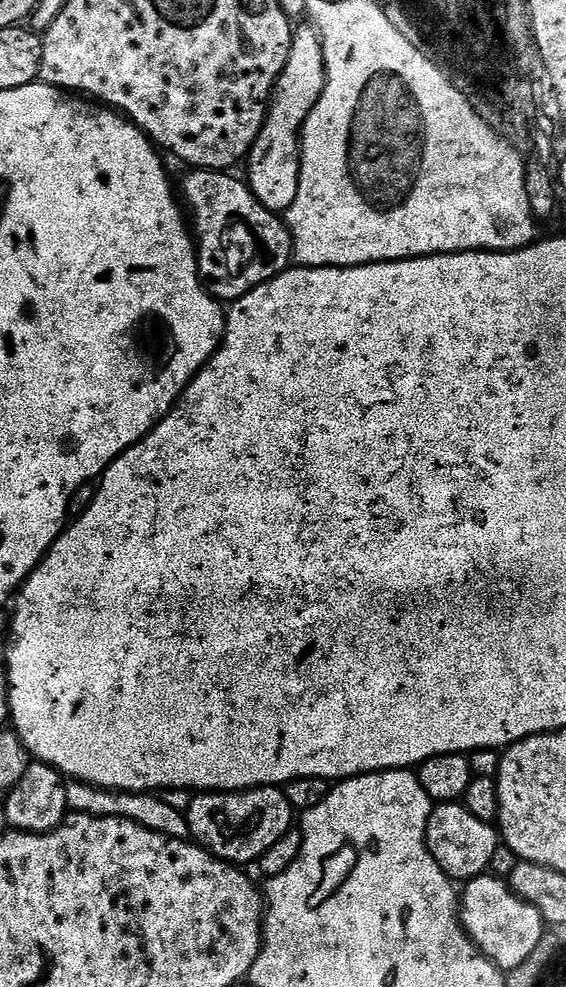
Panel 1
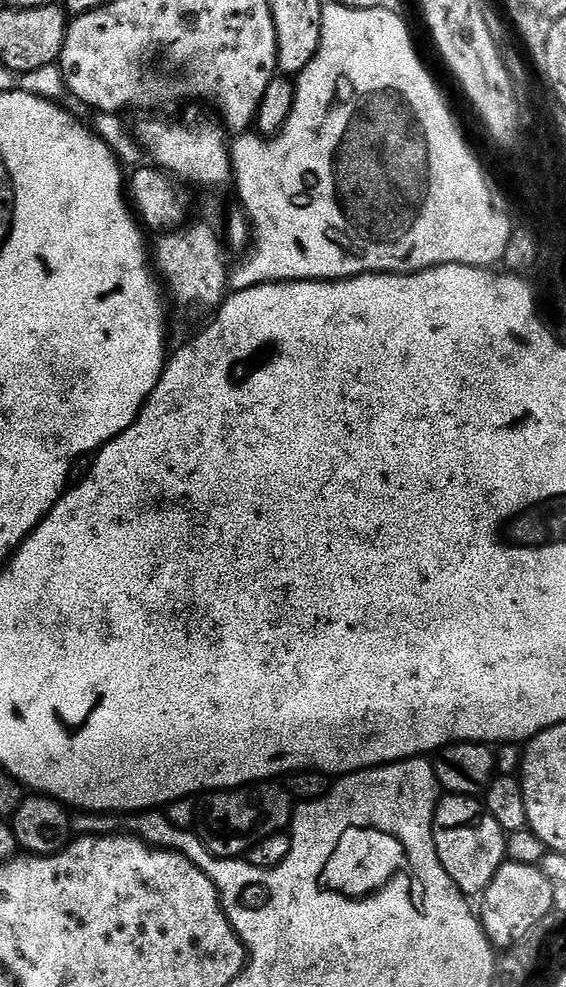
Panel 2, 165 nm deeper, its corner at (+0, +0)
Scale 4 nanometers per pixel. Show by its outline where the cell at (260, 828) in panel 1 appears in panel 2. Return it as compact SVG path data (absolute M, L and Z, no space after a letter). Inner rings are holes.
M257 782L242 788L213 790L199 801L196 809L195 831L201 842L216 855L217 858L240 858L252 849L262 838L270 838L270 834L283 832L292 823L294 800L283 787L275 788L272 782Z

